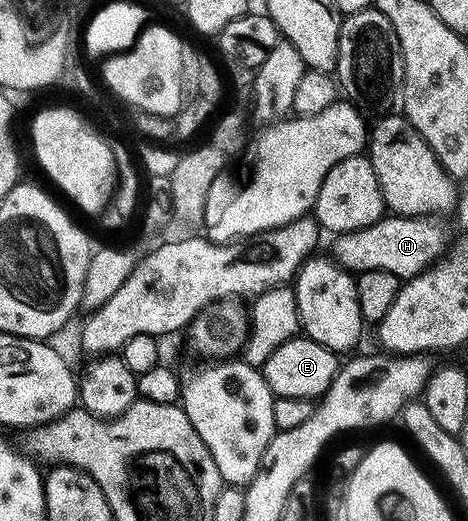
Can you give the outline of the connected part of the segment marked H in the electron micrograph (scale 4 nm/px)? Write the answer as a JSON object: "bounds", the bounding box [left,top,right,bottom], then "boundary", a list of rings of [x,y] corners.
{"bounds":[331,214,451,281],"boundary":[[[390,214],[361,231],[338,234],[331,255],[350,273],[386,271],[402,281],[412,279],[420,271],[432,267],[450,246],[451,238],[441,223],[444,222],[433,217]]]}

